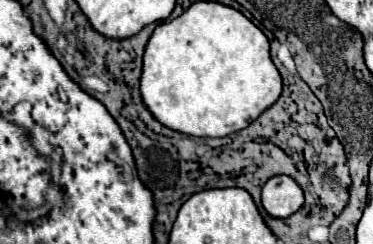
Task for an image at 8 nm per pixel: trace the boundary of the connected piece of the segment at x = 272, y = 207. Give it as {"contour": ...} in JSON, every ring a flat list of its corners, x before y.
{"contour":[[276,175,262,187,262,205,270,217,286,219,304,203,304,193,296,181,286,175]]}

